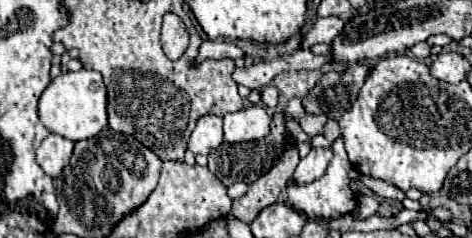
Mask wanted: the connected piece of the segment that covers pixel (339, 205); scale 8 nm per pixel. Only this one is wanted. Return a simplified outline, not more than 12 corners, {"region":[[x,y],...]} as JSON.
{"region":[[342,138],[324,178],[288,184],[288,204],[314,216],[336,218],[358,206],[350,190]]}

